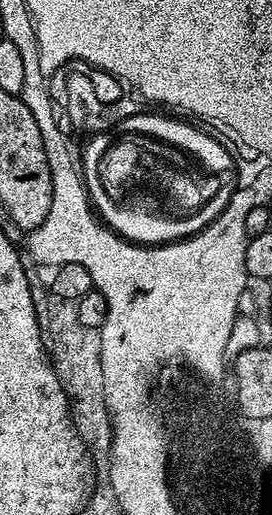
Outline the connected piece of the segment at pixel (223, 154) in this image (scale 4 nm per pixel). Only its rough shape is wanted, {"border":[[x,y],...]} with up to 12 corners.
{"border":[[130,113],[91,134],[97,214],[139,245],[198,234],[234,159],[193,123]]}

